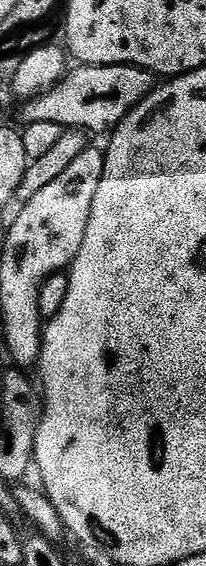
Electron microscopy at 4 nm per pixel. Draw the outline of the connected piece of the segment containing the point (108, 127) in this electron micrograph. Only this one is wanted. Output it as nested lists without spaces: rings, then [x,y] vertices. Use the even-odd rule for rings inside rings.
[[[79,64],[74,68],[76,70],[68,69],[56,86],[50,86],[48,90],[22,103],[24,123],[49,120],[49,124],[73,130],[110,132],[157,85],[156,75],[147,70],[140,70],[137,66]]]

